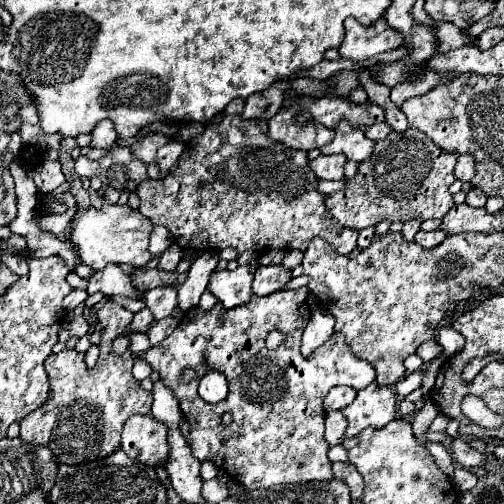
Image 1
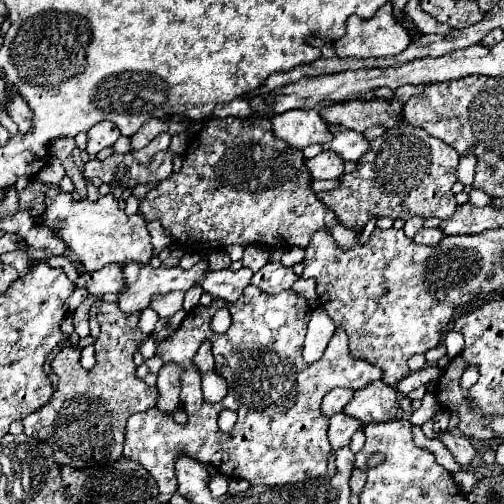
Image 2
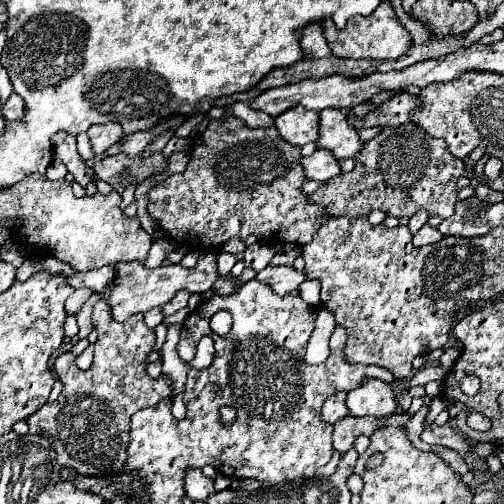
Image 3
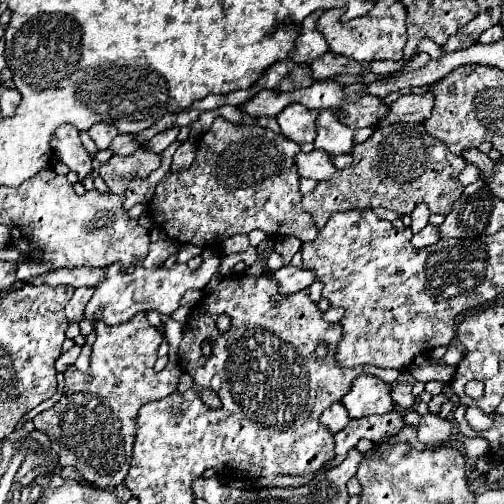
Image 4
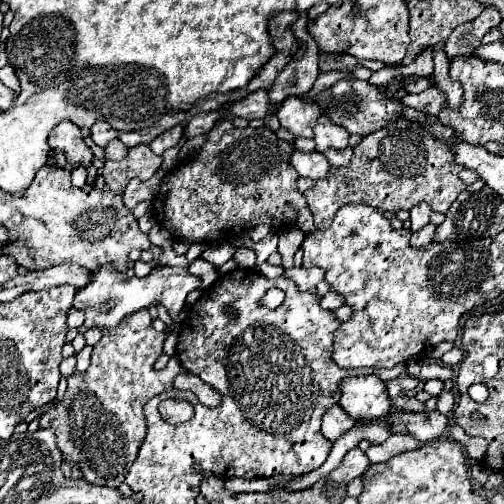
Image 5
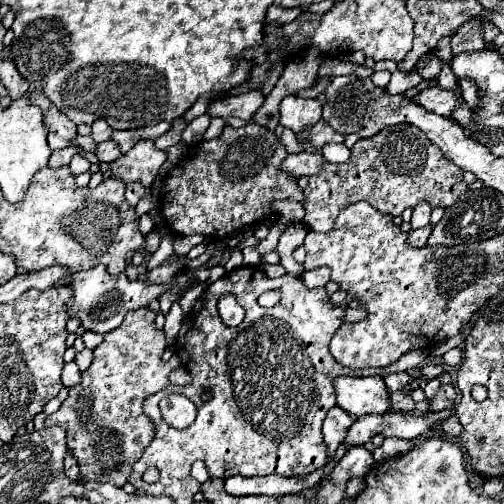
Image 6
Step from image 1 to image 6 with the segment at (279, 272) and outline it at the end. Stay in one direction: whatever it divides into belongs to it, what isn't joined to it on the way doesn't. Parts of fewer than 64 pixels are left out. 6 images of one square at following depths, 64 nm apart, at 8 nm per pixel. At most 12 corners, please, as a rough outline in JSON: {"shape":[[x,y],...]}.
{"shape":[[322,266],[304,272],[300,280],[308,288],[326,286],[330,282],[330,268]]}

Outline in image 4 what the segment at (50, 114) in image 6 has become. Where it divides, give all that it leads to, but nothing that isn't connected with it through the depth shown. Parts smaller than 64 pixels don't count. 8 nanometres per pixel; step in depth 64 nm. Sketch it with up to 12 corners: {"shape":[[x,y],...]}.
{"shape":[[72,124],[50,140],[56,156],[80,180],[92,170],[92,156]]}

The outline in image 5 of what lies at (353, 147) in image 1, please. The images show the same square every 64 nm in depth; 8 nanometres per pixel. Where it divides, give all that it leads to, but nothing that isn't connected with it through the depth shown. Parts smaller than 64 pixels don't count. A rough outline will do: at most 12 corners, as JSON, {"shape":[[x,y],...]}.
{"shape":[[320,116],[314,128],[316,152],[346,148],[348,132]]}

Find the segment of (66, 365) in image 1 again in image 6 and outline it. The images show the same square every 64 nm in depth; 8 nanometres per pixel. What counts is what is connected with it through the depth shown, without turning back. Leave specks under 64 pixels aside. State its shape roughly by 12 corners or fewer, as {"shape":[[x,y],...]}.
{"shape":[[156,312],[104,334],[82,384],[46,420],[80,482],[124,486],[156,428],[142,412],[162,362]]}

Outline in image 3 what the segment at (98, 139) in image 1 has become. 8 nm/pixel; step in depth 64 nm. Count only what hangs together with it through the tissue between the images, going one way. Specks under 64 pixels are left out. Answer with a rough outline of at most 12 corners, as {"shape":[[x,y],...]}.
{"shape":[[116,122],[88,130],[94,154],[118,142],[122,128]]}

